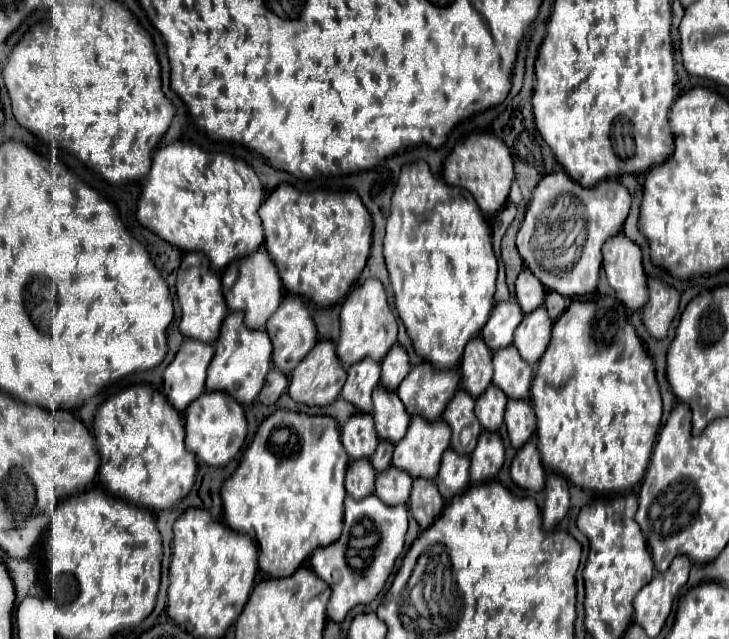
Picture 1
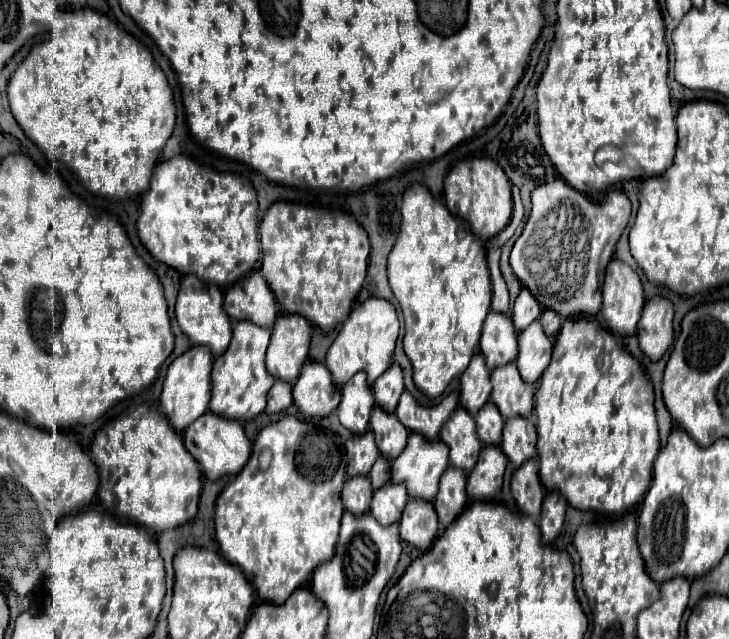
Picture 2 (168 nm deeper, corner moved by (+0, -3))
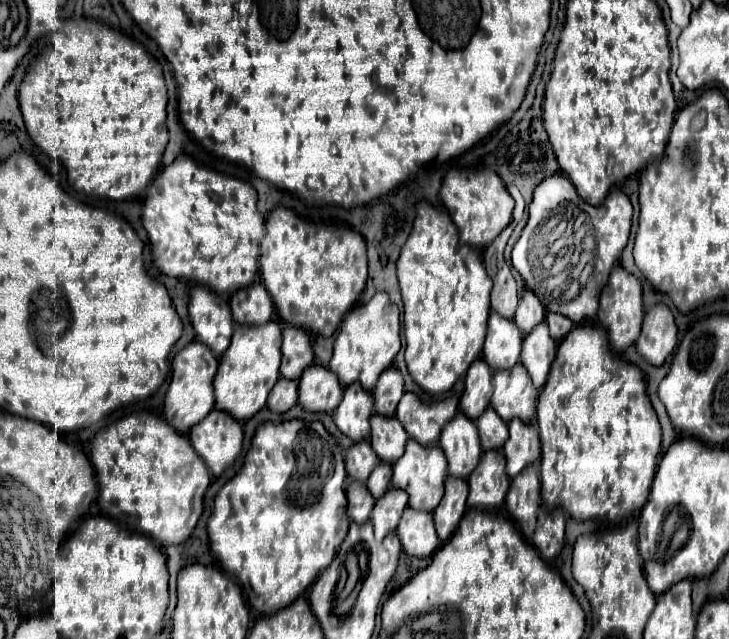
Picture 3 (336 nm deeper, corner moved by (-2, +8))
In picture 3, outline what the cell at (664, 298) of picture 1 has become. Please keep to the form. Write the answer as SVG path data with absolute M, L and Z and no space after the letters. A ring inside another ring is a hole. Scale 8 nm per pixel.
M659 303L651 307L643 317L637 351L647 363L661 367L675 349L675 345L677 345L677 325L673 321L669 307Z

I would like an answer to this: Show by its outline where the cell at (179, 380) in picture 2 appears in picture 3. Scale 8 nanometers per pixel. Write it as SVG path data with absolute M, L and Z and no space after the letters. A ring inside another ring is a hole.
M193 341L185 349L181 349L175 359L173 359L173 379L169 383L169 391L165 397L165 407L163 415L165 421L181 435L187 435L193 425L197 425L211 409L215 403L215 397L211 393L211 381L217 373L219 359L207 349L207 345Z

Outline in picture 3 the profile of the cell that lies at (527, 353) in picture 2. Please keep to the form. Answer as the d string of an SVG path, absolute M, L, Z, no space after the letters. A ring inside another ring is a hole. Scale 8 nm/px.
M547 323L537 325L525 339L523 339L523 351L521 351L521 363L527 369L527 373L533 379L533 385L541 389L547 381L549 367L555 359L557 343L551 341L551 335L547 333Z

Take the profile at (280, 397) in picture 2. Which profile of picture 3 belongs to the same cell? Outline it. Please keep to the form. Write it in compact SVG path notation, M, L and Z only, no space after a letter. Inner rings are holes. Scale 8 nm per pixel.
M283 377L271 389L271 397L267 397L267 407L275 413L285 413L297 403L297 383L283 381Z

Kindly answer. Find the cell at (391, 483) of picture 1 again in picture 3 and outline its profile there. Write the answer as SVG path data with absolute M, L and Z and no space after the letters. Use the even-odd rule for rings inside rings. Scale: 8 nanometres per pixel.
M391 487L381 499L377 499L371 511L371 523L377 541L383 541L389 533L395 531L395 525L399 523L399 517L403 515L405 507L407 507L407 493L395 487Z

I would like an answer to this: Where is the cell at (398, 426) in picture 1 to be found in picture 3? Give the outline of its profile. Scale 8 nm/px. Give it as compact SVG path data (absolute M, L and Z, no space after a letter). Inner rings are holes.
M371 417L371 437L369 443L379 457L379 461L385 461L393 465L405 451L407 433L403 433L403 425L395 421L395 417Z

